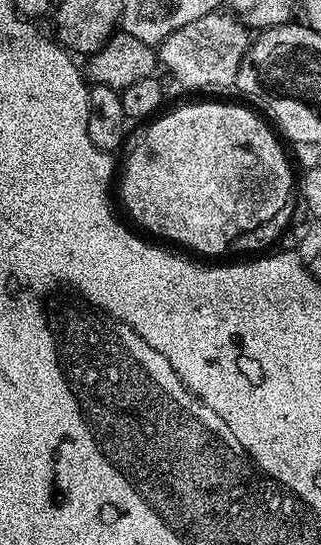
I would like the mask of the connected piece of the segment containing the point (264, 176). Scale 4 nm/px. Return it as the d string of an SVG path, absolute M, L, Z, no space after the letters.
M185 104L174 112L158 115L148 125L150 128L126 158L125 169L122 172L120 169L119 184L121 180L121 200L130 218L142 224L150 237L162 236L170 240L165 241L170 245L182 244L201 256L217 256L220 252L228 253L239 234L263 226L267 218L272 218L290 203L289 195L295 192L295 176L293 180L293 172L289 169L290 157L287 152L285 157L278 133L252 107L244 107Z

